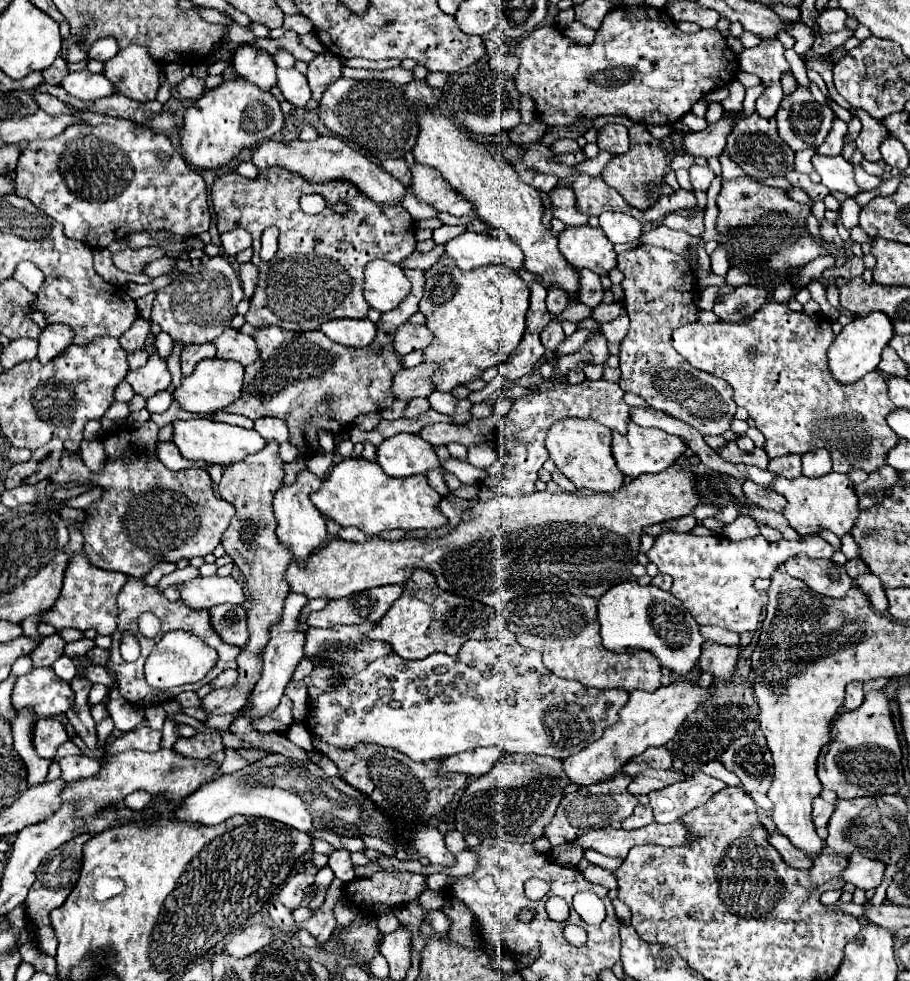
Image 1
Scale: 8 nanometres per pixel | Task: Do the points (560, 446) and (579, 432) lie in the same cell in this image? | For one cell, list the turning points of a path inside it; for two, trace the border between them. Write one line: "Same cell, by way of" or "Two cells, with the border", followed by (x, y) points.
Same cell, by way of (571, 439)

